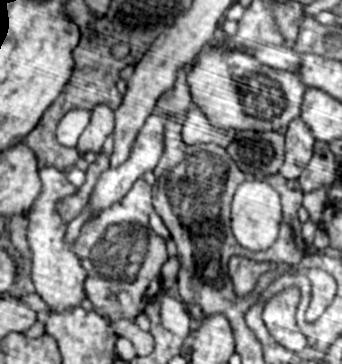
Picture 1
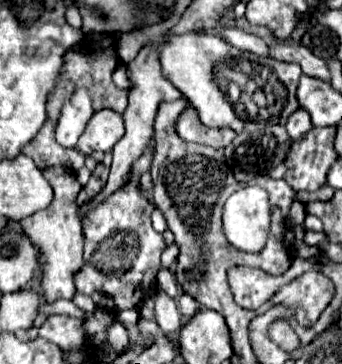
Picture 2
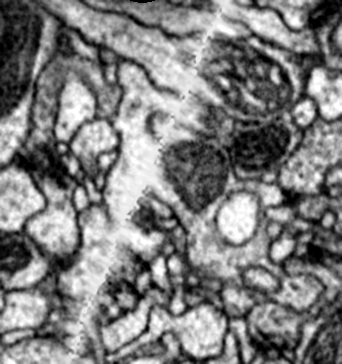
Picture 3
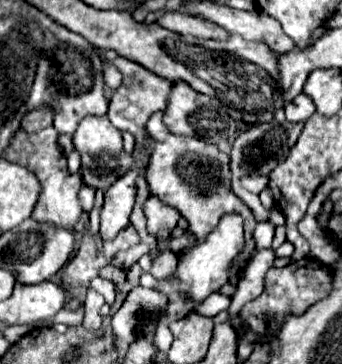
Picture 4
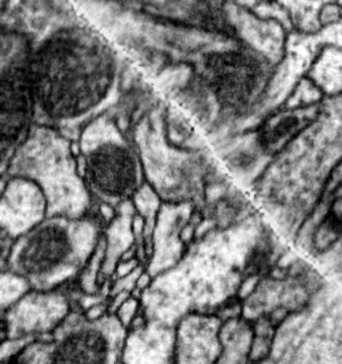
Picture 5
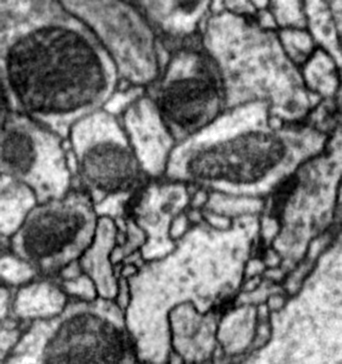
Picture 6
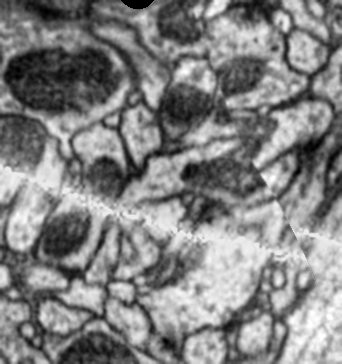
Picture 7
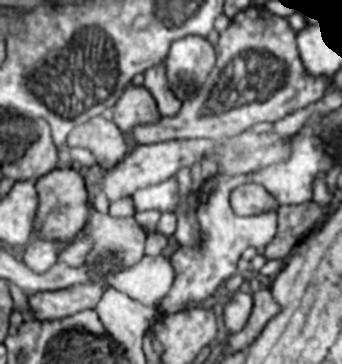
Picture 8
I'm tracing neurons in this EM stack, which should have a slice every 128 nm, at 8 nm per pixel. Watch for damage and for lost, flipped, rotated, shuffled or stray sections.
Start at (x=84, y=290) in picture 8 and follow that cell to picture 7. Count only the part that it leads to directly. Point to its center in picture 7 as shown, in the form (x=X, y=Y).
(x=53, y=317)

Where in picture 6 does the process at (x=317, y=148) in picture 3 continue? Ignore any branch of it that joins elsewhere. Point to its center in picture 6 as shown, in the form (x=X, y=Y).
(x=309, y=200)

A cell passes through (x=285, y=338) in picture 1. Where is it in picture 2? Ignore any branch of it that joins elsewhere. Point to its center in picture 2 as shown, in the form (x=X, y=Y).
(x=280, y=333)

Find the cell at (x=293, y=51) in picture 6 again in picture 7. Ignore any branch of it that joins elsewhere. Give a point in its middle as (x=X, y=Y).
(x=284, y=23)

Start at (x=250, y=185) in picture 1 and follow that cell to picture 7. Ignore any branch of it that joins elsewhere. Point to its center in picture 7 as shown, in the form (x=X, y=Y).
(x=223, y=278)

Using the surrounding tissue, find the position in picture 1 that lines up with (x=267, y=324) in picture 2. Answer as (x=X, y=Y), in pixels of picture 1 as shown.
(x=267, y=319)

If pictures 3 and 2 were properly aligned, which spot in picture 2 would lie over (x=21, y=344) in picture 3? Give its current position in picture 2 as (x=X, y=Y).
(x=20, y=342)

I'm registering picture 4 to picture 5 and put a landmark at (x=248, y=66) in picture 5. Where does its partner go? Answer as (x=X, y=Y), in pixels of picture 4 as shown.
(x=243, y=73)

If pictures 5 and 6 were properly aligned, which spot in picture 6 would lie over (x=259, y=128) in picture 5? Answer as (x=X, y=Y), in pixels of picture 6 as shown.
(x=262, y=136)

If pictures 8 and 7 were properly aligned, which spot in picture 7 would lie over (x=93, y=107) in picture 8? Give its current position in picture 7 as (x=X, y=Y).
(x=96, y=116)

